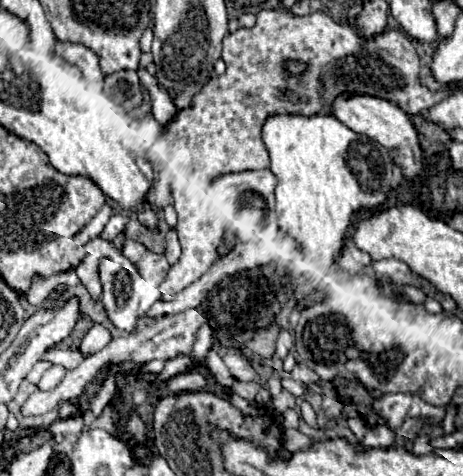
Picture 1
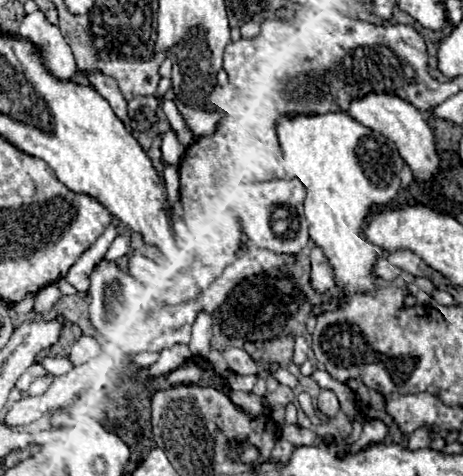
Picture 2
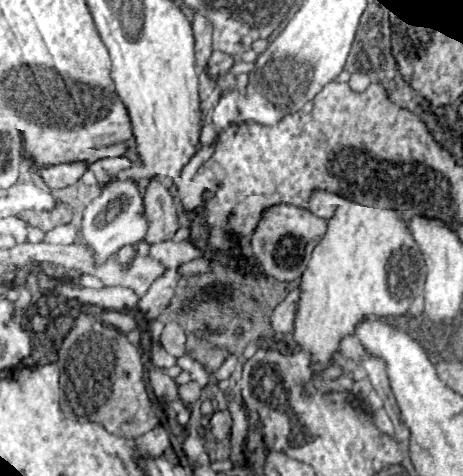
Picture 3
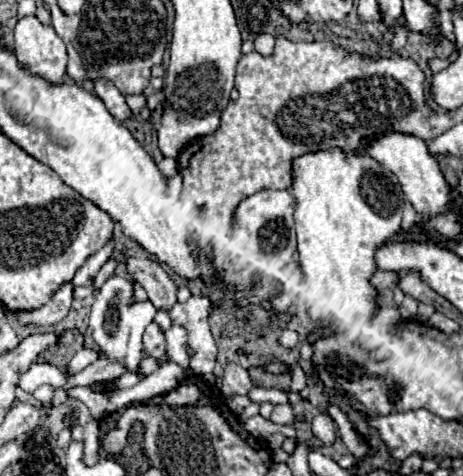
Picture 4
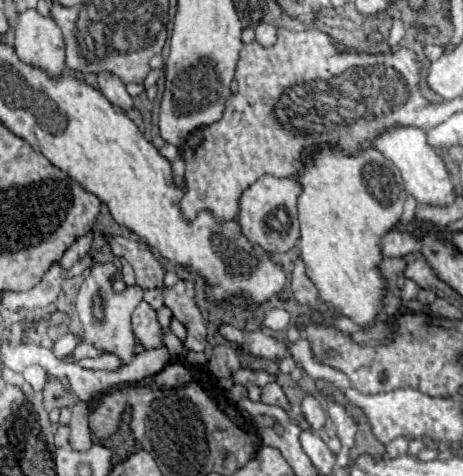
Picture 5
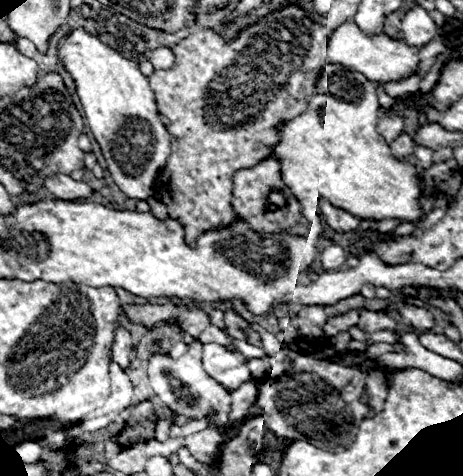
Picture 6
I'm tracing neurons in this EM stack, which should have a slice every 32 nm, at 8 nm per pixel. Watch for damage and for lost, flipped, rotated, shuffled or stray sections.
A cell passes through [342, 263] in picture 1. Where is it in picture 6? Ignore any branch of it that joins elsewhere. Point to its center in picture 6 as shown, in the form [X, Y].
[403, 146]

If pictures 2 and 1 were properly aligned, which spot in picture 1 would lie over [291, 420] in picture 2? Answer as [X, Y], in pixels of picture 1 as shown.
[293, 428]

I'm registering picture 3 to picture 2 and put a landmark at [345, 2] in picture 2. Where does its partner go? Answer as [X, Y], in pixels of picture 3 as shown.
[440, 123]

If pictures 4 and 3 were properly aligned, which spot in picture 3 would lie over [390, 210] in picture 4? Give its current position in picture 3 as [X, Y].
[401, 296]

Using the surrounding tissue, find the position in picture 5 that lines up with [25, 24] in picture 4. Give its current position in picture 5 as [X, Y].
[25, 13]

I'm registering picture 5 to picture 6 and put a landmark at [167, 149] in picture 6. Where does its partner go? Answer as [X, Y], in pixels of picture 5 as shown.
[220, 116]

